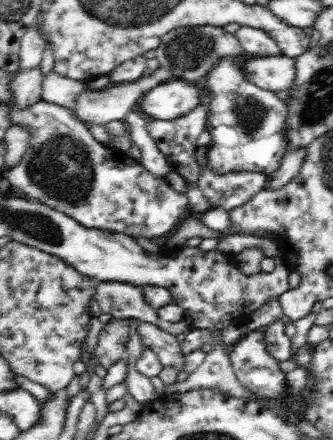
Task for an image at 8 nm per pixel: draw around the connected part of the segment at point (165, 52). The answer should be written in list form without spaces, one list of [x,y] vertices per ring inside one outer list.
[[[184,26],[173,29],[160,39],[158,48],[154,49],[160,68],[169,70],[174,76],[199,82],[212,69],[221,57],[244,54],[240,41],[235,34],[229,34],[218,26]]]

